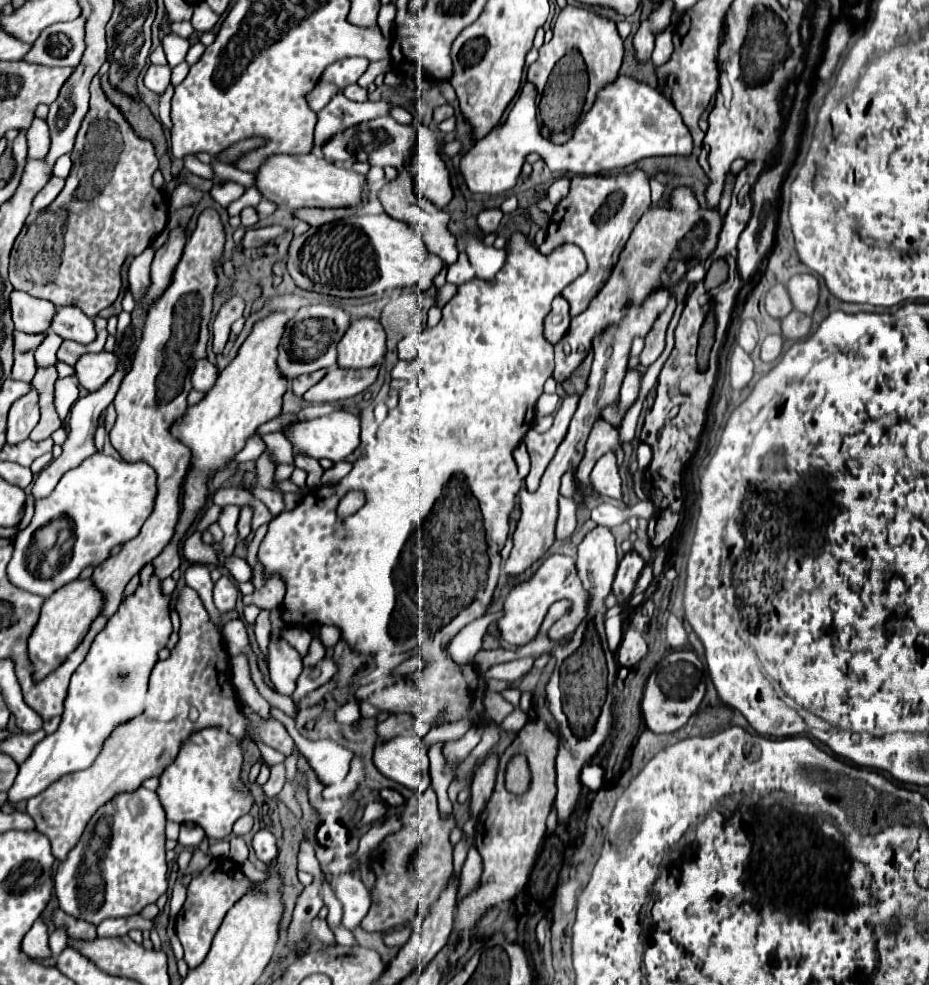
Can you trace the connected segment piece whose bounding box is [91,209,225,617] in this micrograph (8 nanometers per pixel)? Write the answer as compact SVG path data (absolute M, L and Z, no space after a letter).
M207 209L197 221L197 229L185 245L183 257L175 269L171 287L151 307L143 339L135 351L131 371L125 375L113 405L117 409L117 421L109 433L111 445L119 451L121 459L135 463L145 461L157 473L157 497L153 513L143 523L139 535L121 545L117 555L111 555L99 567L95 567L93 581L105 595L103 615L111 617L121 603L121 595L131 577L135 577L143 565L151 563L163 547L171 541L177 517L179 517L179 491L189 467L189 449L173 439L169 427L187 409L187 393L191 391L191 367L193 361L205 357L211 321L211 297L217 285L213 267L223 253L223 225L217 211Z

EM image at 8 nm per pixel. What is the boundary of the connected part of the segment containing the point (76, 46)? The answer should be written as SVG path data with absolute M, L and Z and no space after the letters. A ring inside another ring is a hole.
M77 17L75 21L53 23L43 29L23 61L47 67L77 67L83 55L83 23Z

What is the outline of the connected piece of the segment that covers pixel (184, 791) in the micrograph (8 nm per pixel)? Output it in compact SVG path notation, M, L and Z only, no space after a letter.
M219 727L191 735L191 739L181 747L175 763L171 763L159 777L161 785L157 795L167 819L175 823L197 823L205 829L209 839L225 839L231 833L233 823L249 813L253 805L253 797L241 781L241 763L241 745Z

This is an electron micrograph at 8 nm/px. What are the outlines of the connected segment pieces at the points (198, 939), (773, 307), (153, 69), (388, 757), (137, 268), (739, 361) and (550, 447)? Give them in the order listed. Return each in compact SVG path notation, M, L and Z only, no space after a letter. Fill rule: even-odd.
M219 857L213 859L197 877L191 879L189 887L187 887L187 899L183 903L183 909L179 911L177 919L179 923L175 923L175 931L177 937L185 949L185 963L189 965L189 969L199 967L205 961L205 955L209 953L211 941L225 917L225 913L247 893L253 891L253 883L245 877L245 873L241 871L241 865L227 859L227 857Z
M775 285L769 289L769 293L765 295L765 309L775 319L783 319L787 313L793 311L785 285Z
M151 65L147 69L147 73L145 73L145 85L151 91L161 95L169 85L169 77L171 77L171 67L167 67L167 65L163 65L163 67L161 65Z
M399 735L377 743L373 763L387 779L393 779L413 793L425 791L431 785L427 745L417 735Z
M145 249L139 257L133 259L131 267L129 267L129 287L133 291L135 301L141 299L141 295L145 293L147 285L149 285L149 265L153 261L153 249Z
M739 345L731 353L729 377L731 377L731 387L735 391L741 391L743 387L747 387L751 377L753 377L753 361L751 361L751 357Z
M577 393L563 399L561 407L555 413L553 427L547 433L543 433L543 435L525 435L523 443L527 445L527 453L529 453L529 459L531 459L531 469L529 469L529 475L525 477L527 491L535 491L539 487L543 471L547 469L549 461L555 455L555 449L559 447L559 443L563 441L563 437L567 433L569 421L571 421L571 417L577 409L577 401L579 401Z

